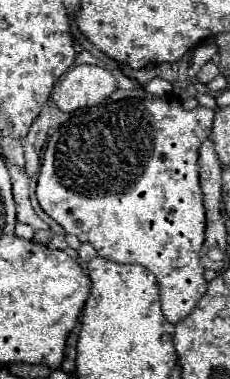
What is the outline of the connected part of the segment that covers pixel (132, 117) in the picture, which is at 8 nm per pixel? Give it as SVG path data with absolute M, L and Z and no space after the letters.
M125 99L125 101L109 101L101 103L97 107L89 107L83 113L75 113L69 121L65 121L59 129L55 129L47 141L41 173L37 179L37 201L39 207L55 221L59 223L65 233L75 235L81 243L91 243L97 251L99 257L105 257L115 263L137 263L147 267L163 287L163 299L161 299L161 311L163 317L171 323L177 325L197 305L197 301L205 295L207 281L203 277L203 265L199 263L199 249L203 245L203 231L205 231L205 211L203 211L203 197L199 191L199 145L205 137L209 137L213 121L213 109L209 107L195 107L193 111L185 111L177 99L147 99L147 101L137 101L137 99Z

